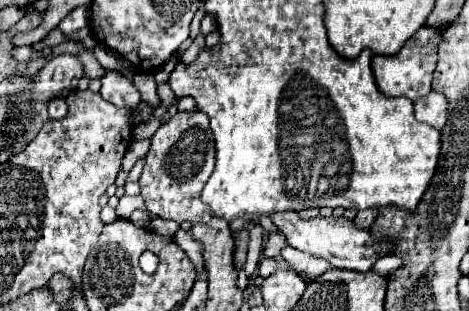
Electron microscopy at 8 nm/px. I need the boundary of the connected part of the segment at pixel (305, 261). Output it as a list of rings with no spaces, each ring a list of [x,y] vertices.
[[[290,245],[282,249],[282,257],[286,259],[286,263],[302,277],[306,279],[316,279],[318,275],[322,275],[330,265],[324,261],[324,259],[318,259],[318,257],[312,257],[308,253],[302,253],[302,251],[294,251]]]

